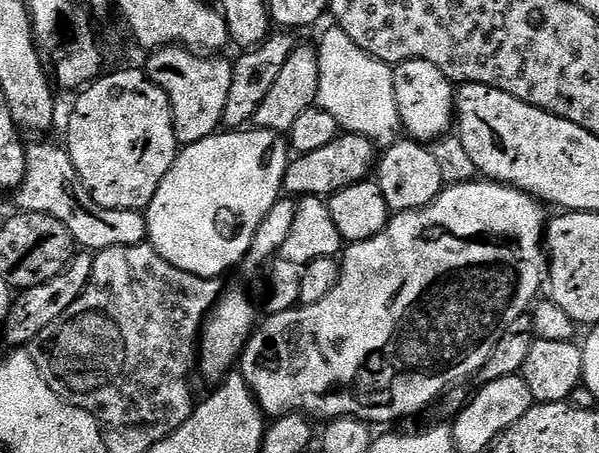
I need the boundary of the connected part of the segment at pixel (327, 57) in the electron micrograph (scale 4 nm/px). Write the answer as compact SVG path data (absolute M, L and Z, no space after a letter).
M338 25L325 31L317 46L319 87L315 106L325 108L347 134L366 136L377 148L392 147L404 133L391 64L359 49Z

